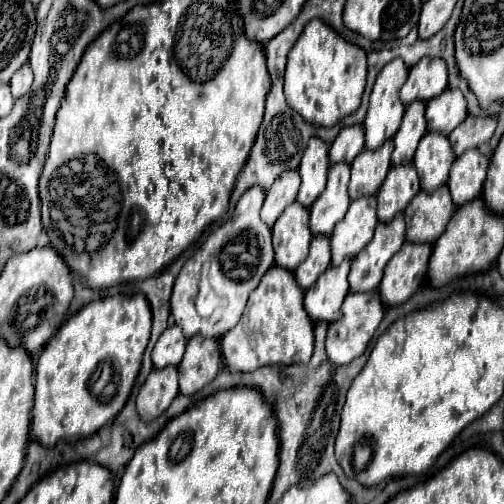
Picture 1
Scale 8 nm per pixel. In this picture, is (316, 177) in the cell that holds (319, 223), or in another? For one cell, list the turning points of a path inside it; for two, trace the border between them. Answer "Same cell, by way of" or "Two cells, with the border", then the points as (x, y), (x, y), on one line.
Two cells, with the border (309, 209), (316, 202), (316, 199), (322, 194), (322, 191), (324, 191), (324, 189), (326, 188), (327, 174), (329, 168), (331, 167), (331, 164)

